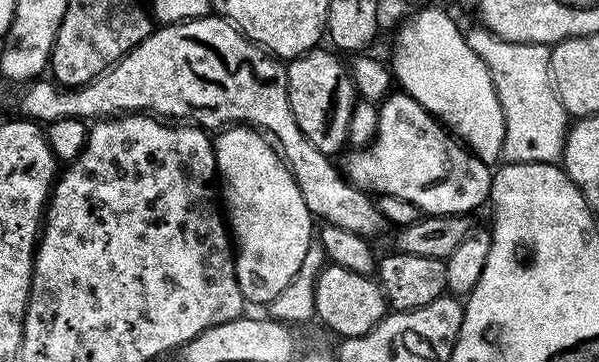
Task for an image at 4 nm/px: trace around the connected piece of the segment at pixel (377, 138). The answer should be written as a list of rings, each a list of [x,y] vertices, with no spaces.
[[[401,90],[391,91],[378,109],[378,130],[367,147],[351,151],[344,164],[344,172],[355,188],[378,196],[394,195],[398,199],[417,204],[423,214],[436,216],[461,216],[473,213],[473,208],[485,205],[490,198],[492,168],[463,146],[447,129],[443,122],[433,116],[416,99]]]

